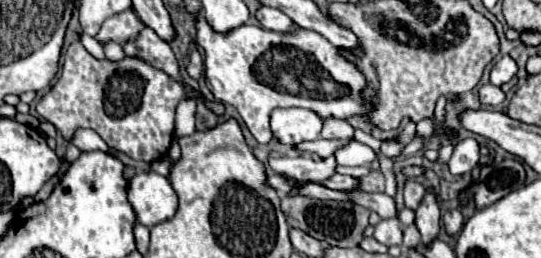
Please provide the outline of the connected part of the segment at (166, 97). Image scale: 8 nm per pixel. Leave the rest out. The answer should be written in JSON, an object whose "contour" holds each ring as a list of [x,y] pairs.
{"contour":[[[74,42],[66,50],[64,68],[62,68],[62,74],[60,74],[58,82],[36,104],[36,112],[44,120],[52,122],[58,128],[58,132],[64,136],[64,140],[68,140],[68,142],[74,138],[76,130],[90,128],[110,148],[130,156],[132,160],[154,162],[154,160],[160,160],[168,152],[168,148],[172,144],[176,106],[184,98],[186,98],[186,90],[178,80],[174,80],[172,76],[166,76],[166,72],[146,64],[142,58],[124,56],[122,60],[116,60],[116,62],[108,60],[108,58],[98,60],[92,54],[88,54],[84,50],[84,46]]]}

